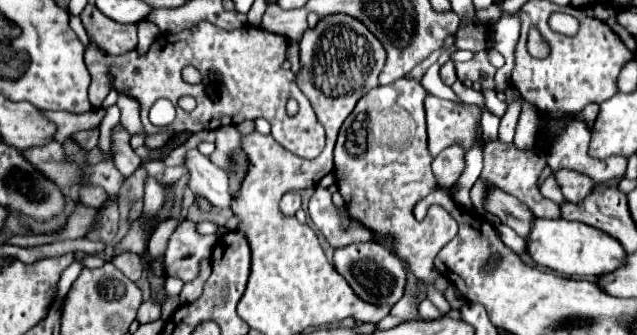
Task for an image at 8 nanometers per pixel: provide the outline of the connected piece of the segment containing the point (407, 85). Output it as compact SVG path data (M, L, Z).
M401 78L393 84L373 88L367 96L363 96L357 102L357 108L349 114L349 118L341 126L335 144L333 174L351 220L359 222L367 230L373 230L375 234L385 238L387 240L385 244L391 246L399 258L405 258L409 262L415 276L421 276L421 280L435 280L437 272L433 268L433 258L449 240L417 240L415 216L413 216L415 204L427 194L441 188L431 172L433 158L427 150L427 130L425 130L425 110L423 110L425 94L427 92L421 84L409 78Z

